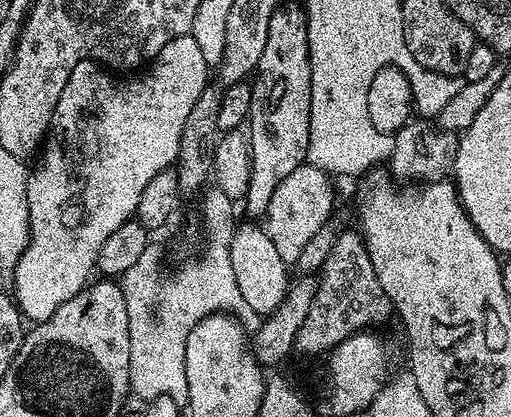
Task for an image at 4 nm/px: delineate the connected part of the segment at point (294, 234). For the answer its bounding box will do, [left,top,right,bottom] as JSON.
[263,162,335,265]

